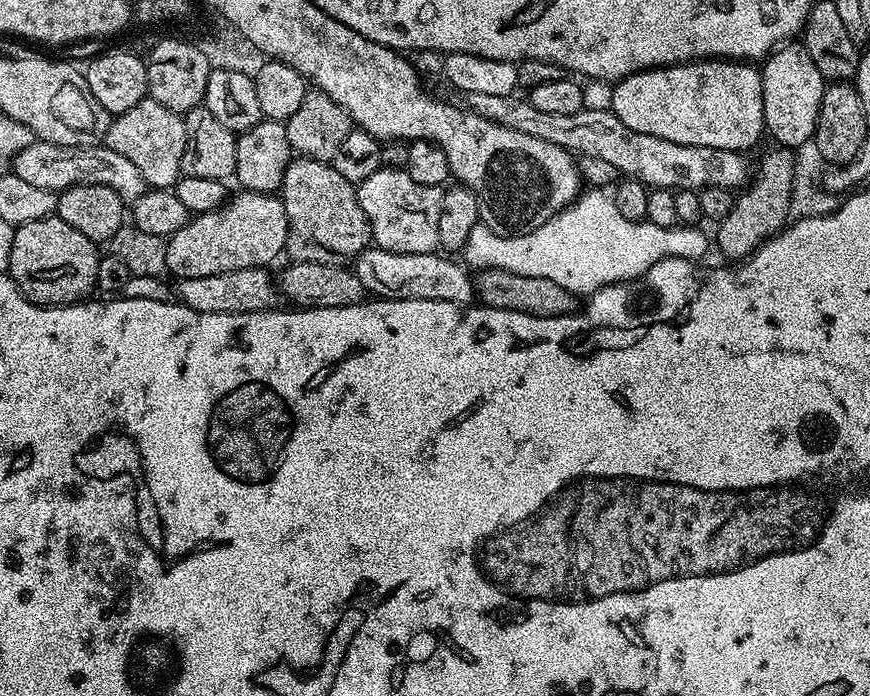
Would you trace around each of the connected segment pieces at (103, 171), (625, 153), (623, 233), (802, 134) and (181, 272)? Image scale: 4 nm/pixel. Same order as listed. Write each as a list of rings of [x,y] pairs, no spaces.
[[[33,142],[25,146],[12,159],[10,170],[18,178],[31,182],[33,186],[42,186],[42,190],[61,193],[75,184],[101,184],[110,186],[114,194],[118,194],[125,202],[139,198],[146,191],[142,174],[122,154],[114,154],[114,150],[103,146],[95,148],[63,148],[57,144]]]
[[[469,92],[463,93],[462,104],[474,114],[490,118],[490,122],[510,126],[510,130],[522,130],[522,134],[534,134],[534,138],[542,138],[545,142],[554,142],[554,146],[562,146],[562,150],[577,157],[602,158],[625,177],[641,180],[649,189],[699,190],[722,186],[740,190],[750,180],[747,155],[706,146],[682,146],[678,142],[666,142],[666,138],[654,138],[654,134],[638,134],[638,130],[630,130],[630,126],[625,126],[604,106],[585,106],[578,114],[542,114],[542,110],[530,106],[528,99],[520,94],[503,96]]]
[[[588,190],[576,197],[576,201],[568,208],[562,209],[550,222],[538,226],[538,230],[527,232],[521,236],[503,236],[494,234],[485,224],[474,225],[470,230],[470,238],[466,238],[462,249],[462,260],[469,269],[497,268],[508,270],[510,274],[526,274],[530,278],[550,278],[550,282],[558,282],[573,294],[591,294],[609,284],[624,284],[628,280],[647,277],[650,269],[660,260],[668,256],[703,261],[703,256],[710,248],[710,236],[700,226],[677,226],[663,228],[647,220],[631,220],[618,210],[615,199],[604,190]]]
[[[789,42],[776,49],[763,61],[762,98],[764,99],[764,130],[781,148],[797,150],[816,134],[816,123],[822,106],[826,81],[814,66],[803,43]]]
[[[237,191],[230,202],[220,207],[193,215],[173,236],[167,237],[166,269],[176,275],[177,281],[186,278],[206,278],[206,274],[226,274],[226,270],[242,270],[243,268],[262,268],[272,266],[282,256],[288,237],[288,223],[284,201],[279,195],[271,192]]]

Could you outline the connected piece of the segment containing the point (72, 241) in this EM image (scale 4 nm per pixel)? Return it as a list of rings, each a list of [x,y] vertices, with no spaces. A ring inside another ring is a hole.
[[[53,214],[38,218],[38,222],[19,225],[12,233],[12,245],[8,249],[10,262],[7,275],[31,304],[63,308],[65,304],[81,303],[91,293],[88,291],[96,288],[101,249],[86,238],[86,234],[62,222],[60,216]]]

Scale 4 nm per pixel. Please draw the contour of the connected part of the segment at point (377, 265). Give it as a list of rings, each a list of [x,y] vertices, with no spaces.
[[[375,246],[365,248],[354,261],[358,282],[362,282],[365,293],[385,300],[433,300],[454,302],[465,306],[474,300],[474,280],[469,269],[439,251],[426,254],[398,254]]]

